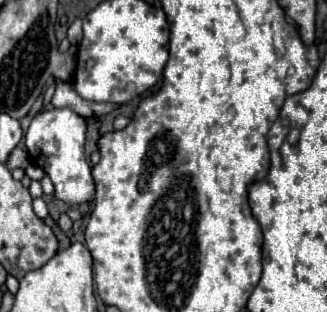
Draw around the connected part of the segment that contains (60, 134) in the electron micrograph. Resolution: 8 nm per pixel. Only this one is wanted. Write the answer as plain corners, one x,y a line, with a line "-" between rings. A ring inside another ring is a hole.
47,109
33,117
25,131
25,147
33,165
41,167
53,181
55,197
69,203
81,205
95,199
95,185
91,177
91,165
85,155
85,133
87,125
81,115
71,109

